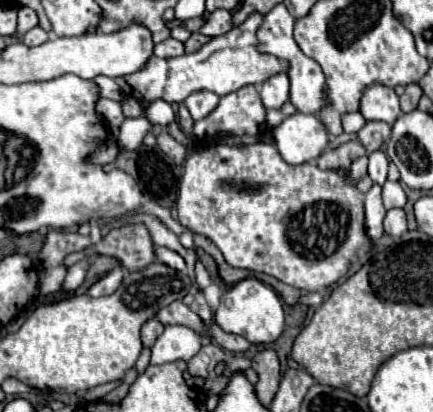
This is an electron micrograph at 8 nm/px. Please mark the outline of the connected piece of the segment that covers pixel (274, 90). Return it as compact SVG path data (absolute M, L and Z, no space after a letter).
M278 73L260 85L260 97L266 109L280 109L288 101L288 77Z

